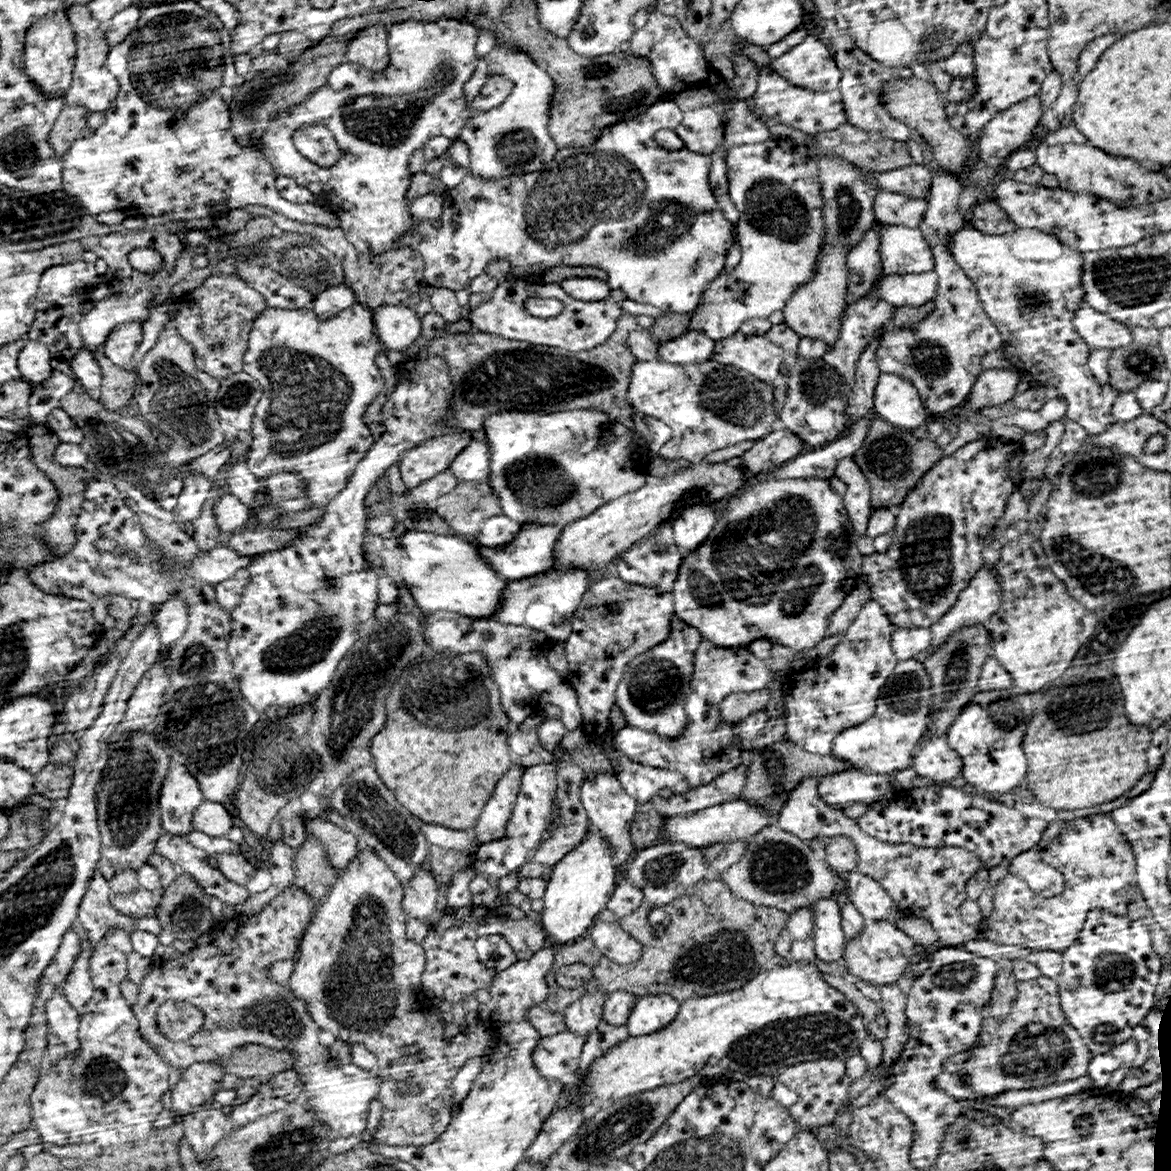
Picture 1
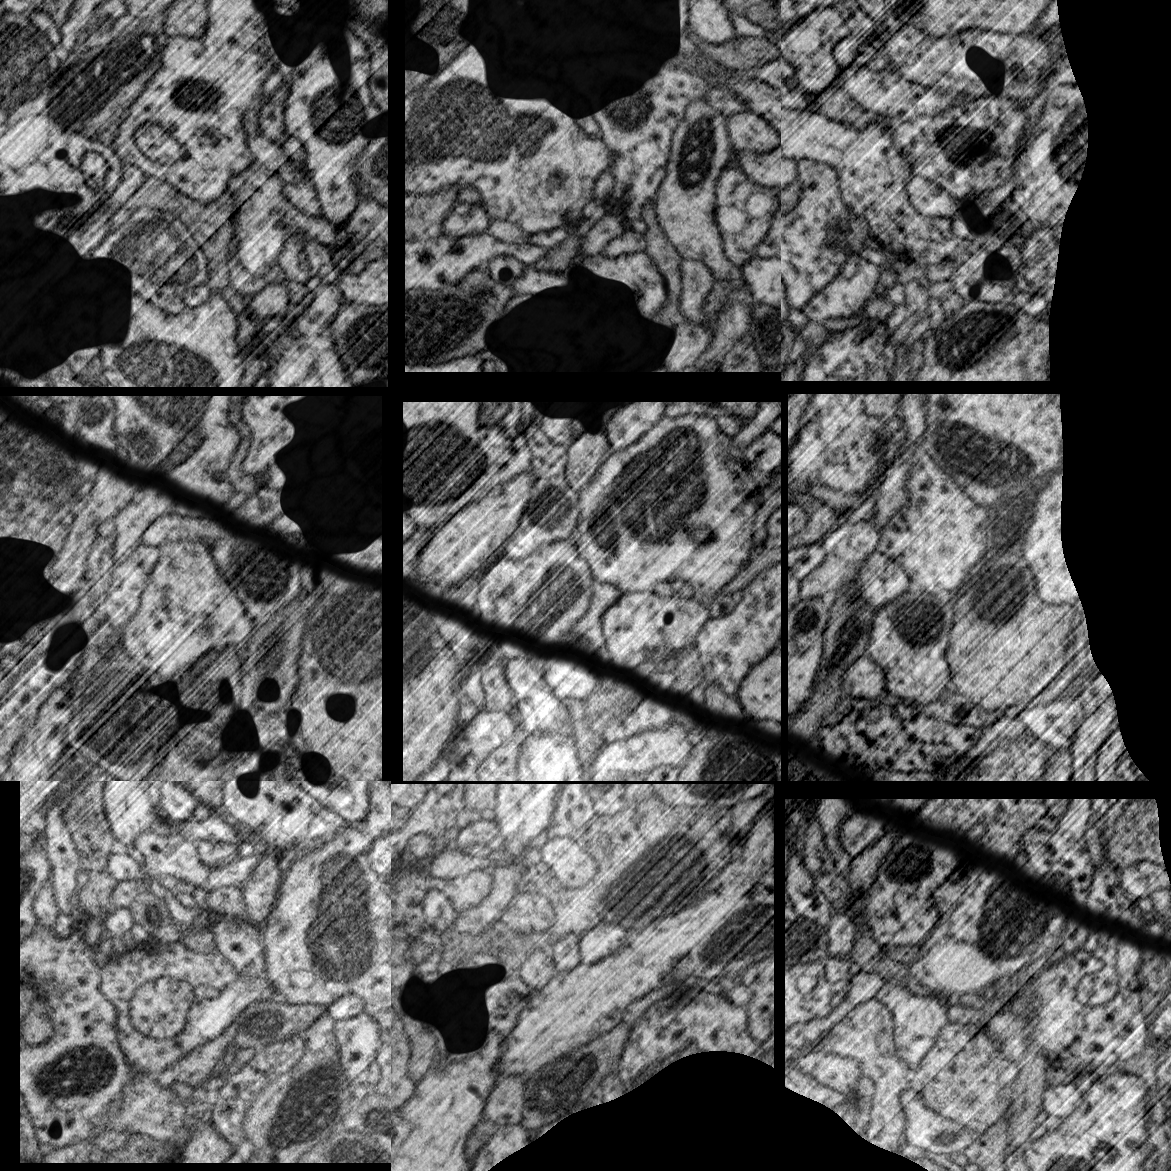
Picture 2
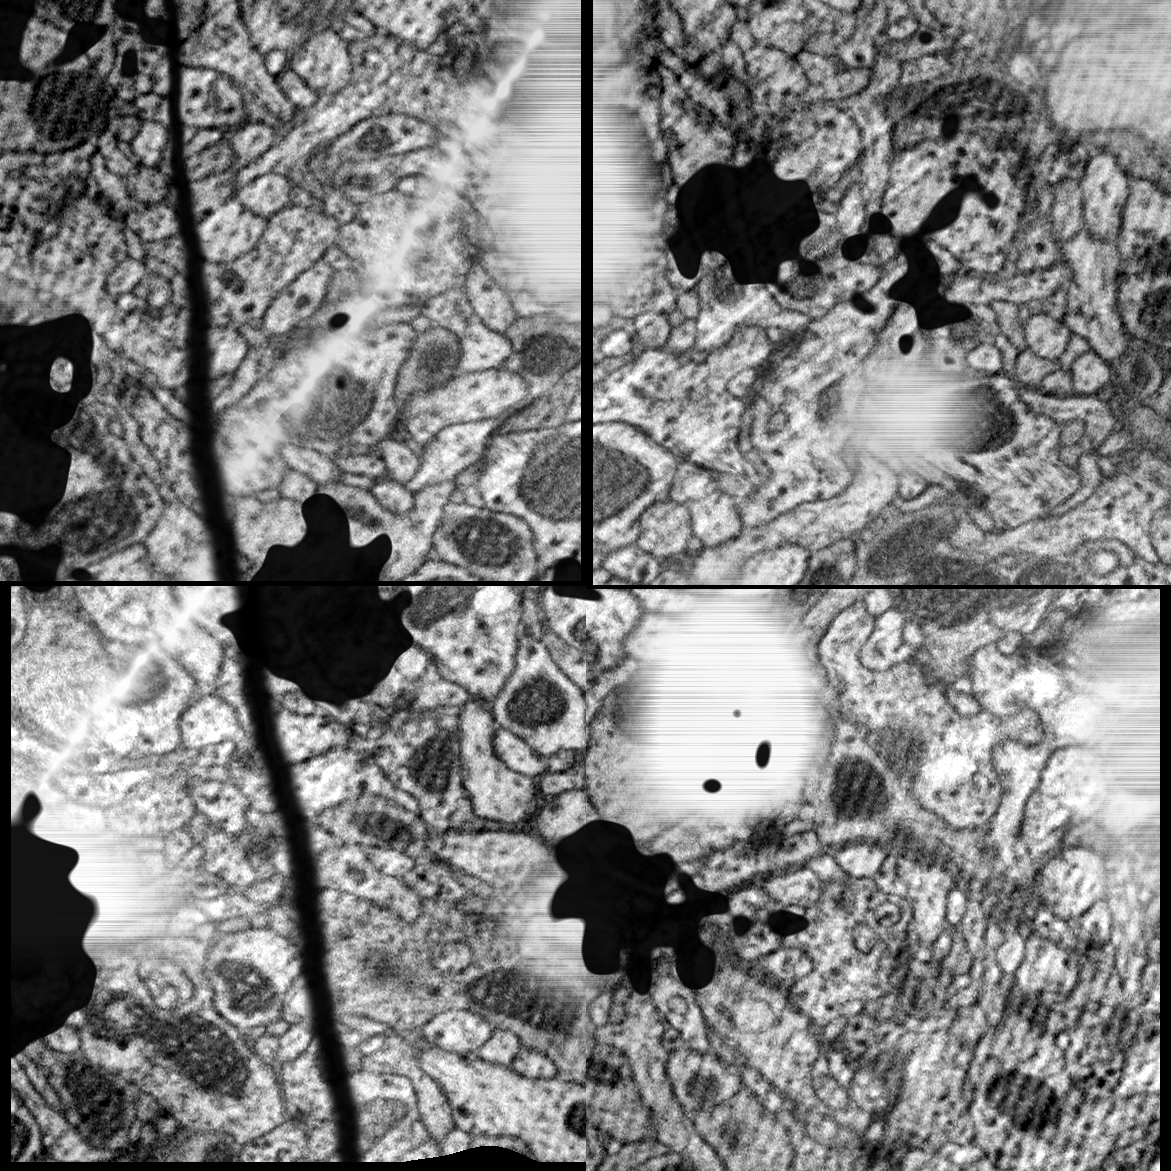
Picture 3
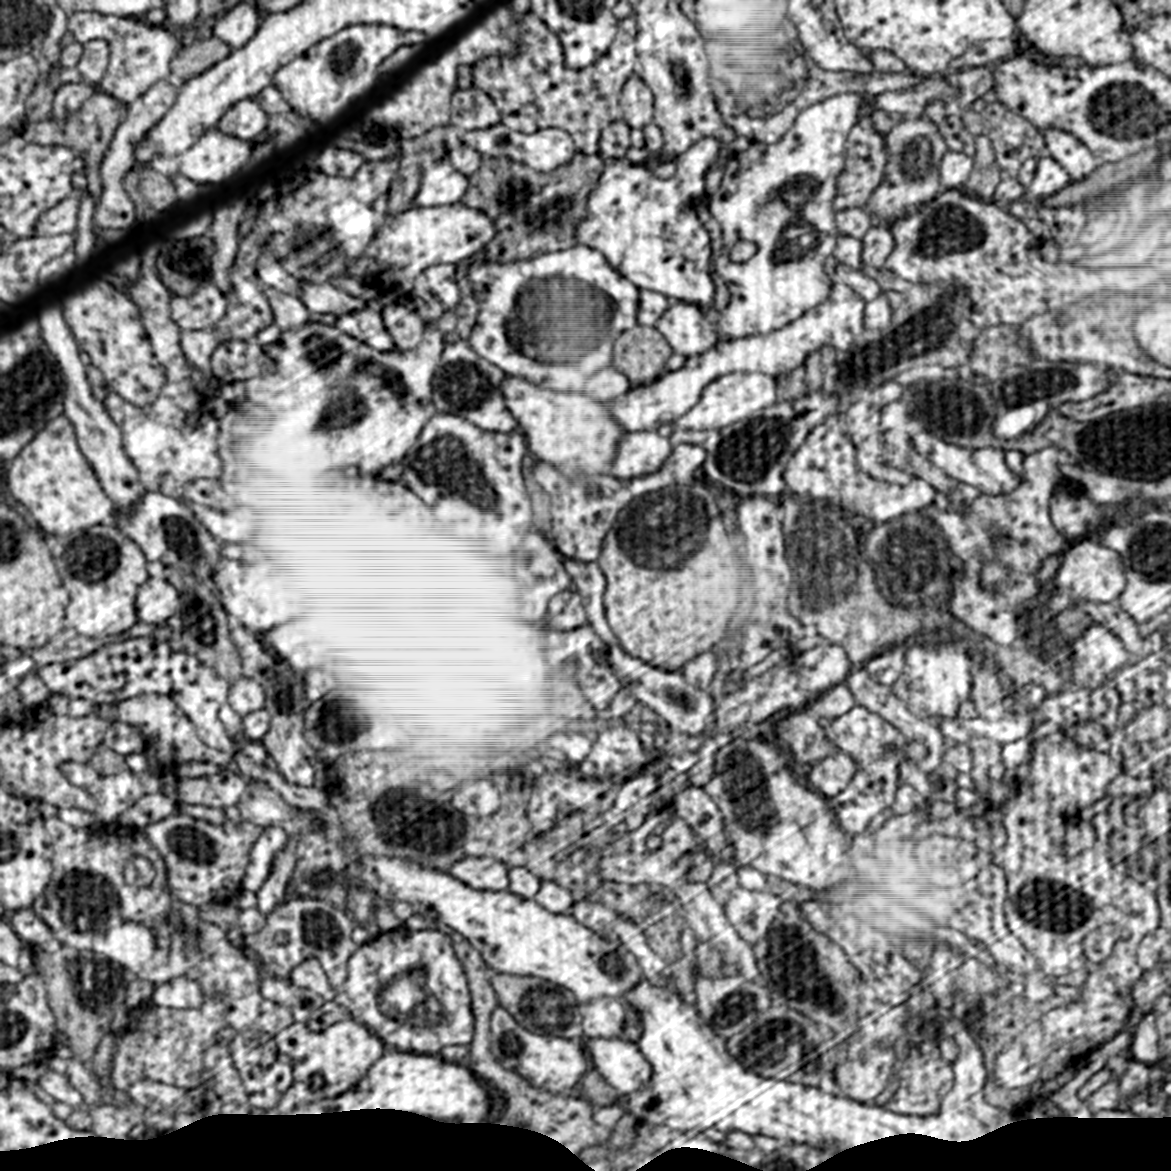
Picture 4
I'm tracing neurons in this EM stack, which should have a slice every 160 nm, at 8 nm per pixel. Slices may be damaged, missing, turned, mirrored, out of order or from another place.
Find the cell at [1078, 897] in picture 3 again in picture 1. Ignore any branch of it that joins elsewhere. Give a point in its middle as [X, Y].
[4, 785]

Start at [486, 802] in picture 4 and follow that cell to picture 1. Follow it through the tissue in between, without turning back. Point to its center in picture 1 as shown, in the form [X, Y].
[618, 947]

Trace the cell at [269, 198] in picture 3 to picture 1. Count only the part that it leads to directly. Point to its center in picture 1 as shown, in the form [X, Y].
[904, 250]

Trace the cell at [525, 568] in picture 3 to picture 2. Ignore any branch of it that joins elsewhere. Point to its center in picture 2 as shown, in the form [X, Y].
[553, 514]

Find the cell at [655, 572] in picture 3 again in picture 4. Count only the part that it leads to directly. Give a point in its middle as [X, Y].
[608, 385]

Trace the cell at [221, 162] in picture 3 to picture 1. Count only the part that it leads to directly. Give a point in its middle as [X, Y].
[882, 155]

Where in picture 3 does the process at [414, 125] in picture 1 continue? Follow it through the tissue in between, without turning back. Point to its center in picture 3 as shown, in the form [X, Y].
[799, 148]

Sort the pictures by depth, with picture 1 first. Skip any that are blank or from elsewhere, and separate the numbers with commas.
1, 2, 4, 3

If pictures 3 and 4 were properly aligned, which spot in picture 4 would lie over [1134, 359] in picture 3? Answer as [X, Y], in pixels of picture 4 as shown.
[1095, 157]

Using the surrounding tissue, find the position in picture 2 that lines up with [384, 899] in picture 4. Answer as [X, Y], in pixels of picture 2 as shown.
[695, 960]

